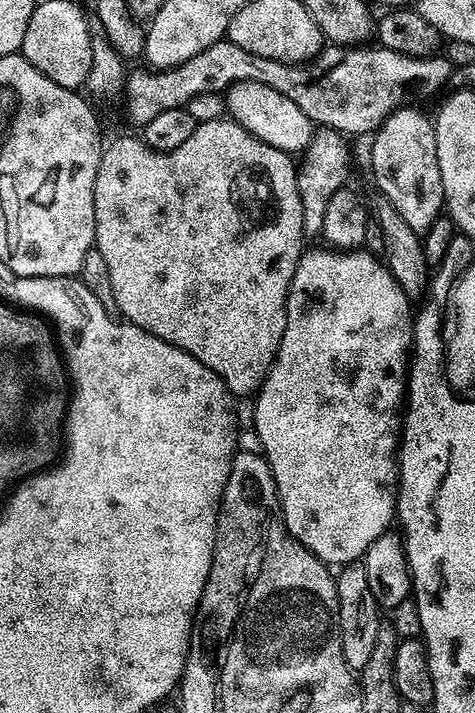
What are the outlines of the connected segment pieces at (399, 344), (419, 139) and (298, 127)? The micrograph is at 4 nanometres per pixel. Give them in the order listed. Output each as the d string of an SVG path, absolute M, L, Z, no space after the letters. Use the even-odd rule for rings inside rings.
M309 247L301 256L294 270L292 285L288 291L288 313L286 330L278 346L276 360L264 380L256 400L256 436L260 439L262 455L268 459L270 470L274 474L276 494L280 498L280 515L289 535L299 544L306 546L314 555L329 566L355 564L363 557L364 551L376 541L383 532L393 527L396 516L396 493L398 491L398 449L402 431L402 409L406 404L406 385L410 355L408 347L412 344L412 308L413 301L398 286L394 274L384 263L367 250L333 250L331 247Z
M405 106L387 116L376 129L372 140L372 176L381 188L383 199L389 200L402 214L402 222L417 234L425 234L435 226L446 208L442 190L442 170L438 170L436 126L416 108Z
M247 80L230 85L224 96L224 106L227 115L239 122L254 138L289 154L303 153L314 133L312 120L298 110L297 104L290 102L286 94L278 94L278 90L266 86L266 82Z

